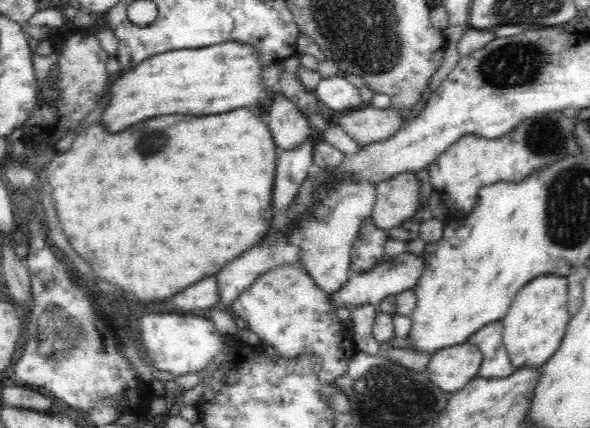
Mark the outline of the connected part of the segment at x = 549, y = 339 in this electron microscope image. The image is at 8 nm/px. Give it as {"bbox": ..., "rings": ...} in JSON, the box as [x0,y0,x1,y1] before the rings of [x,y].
{"bbox":[500,275,572,369],"rings":[[[542,275],[531,279],[527,285],[519,289],[511,302],[507,315],[500,319],[502,340],[514,369],[521,369],[521,367],[540,369],[541,365],[555,353],[555,350],[559,349],[559,345],[565,337],[568,321],[571,318],[572,315],[568,310],[568,281],[566,276]]]}

